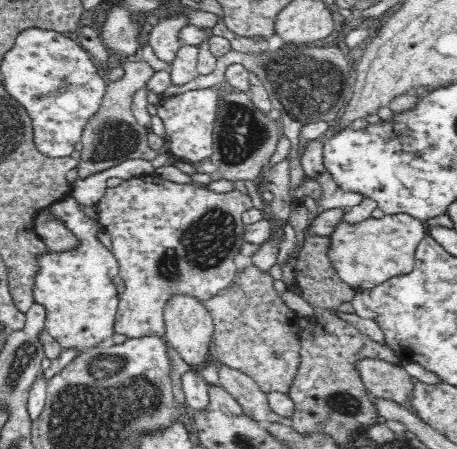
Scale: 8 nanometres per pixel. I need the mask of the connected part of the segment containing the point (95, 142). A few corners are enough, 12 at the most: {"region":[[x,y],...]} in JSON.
{"region":[[127,60],[80,139],[78,178],[131,159],[151,162],[131,109],[154,70]]}

